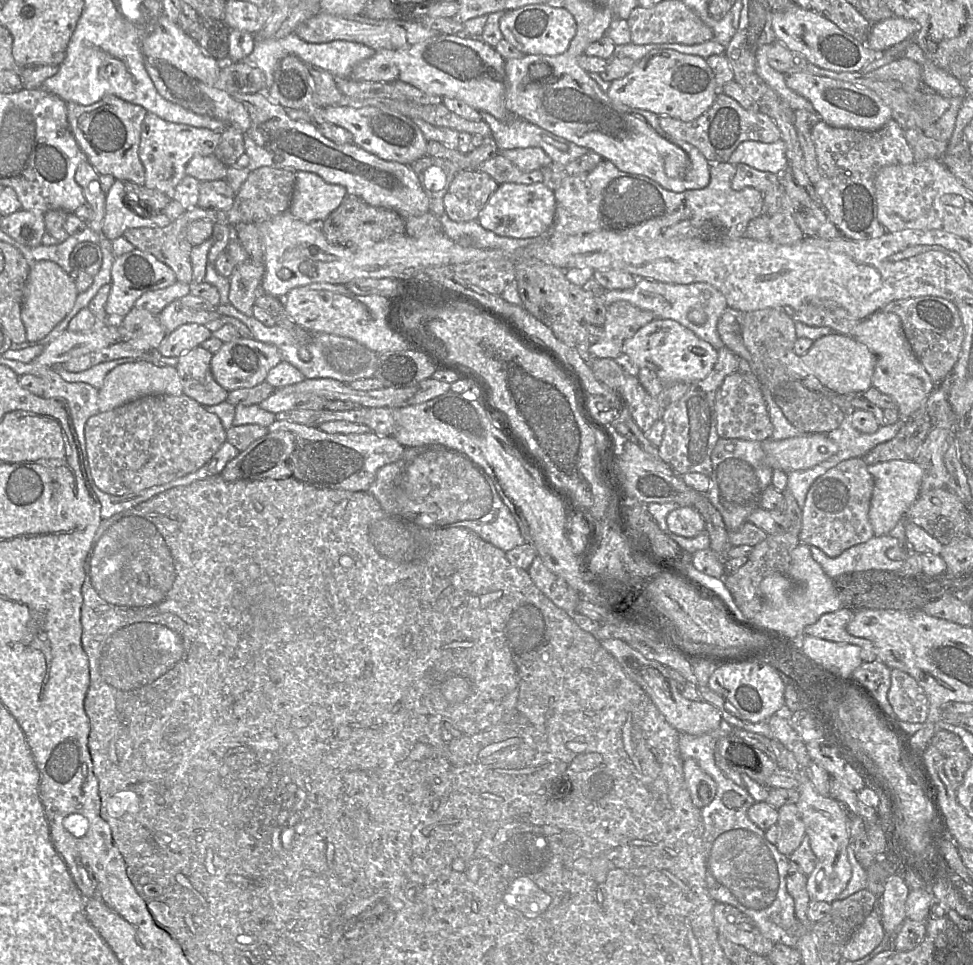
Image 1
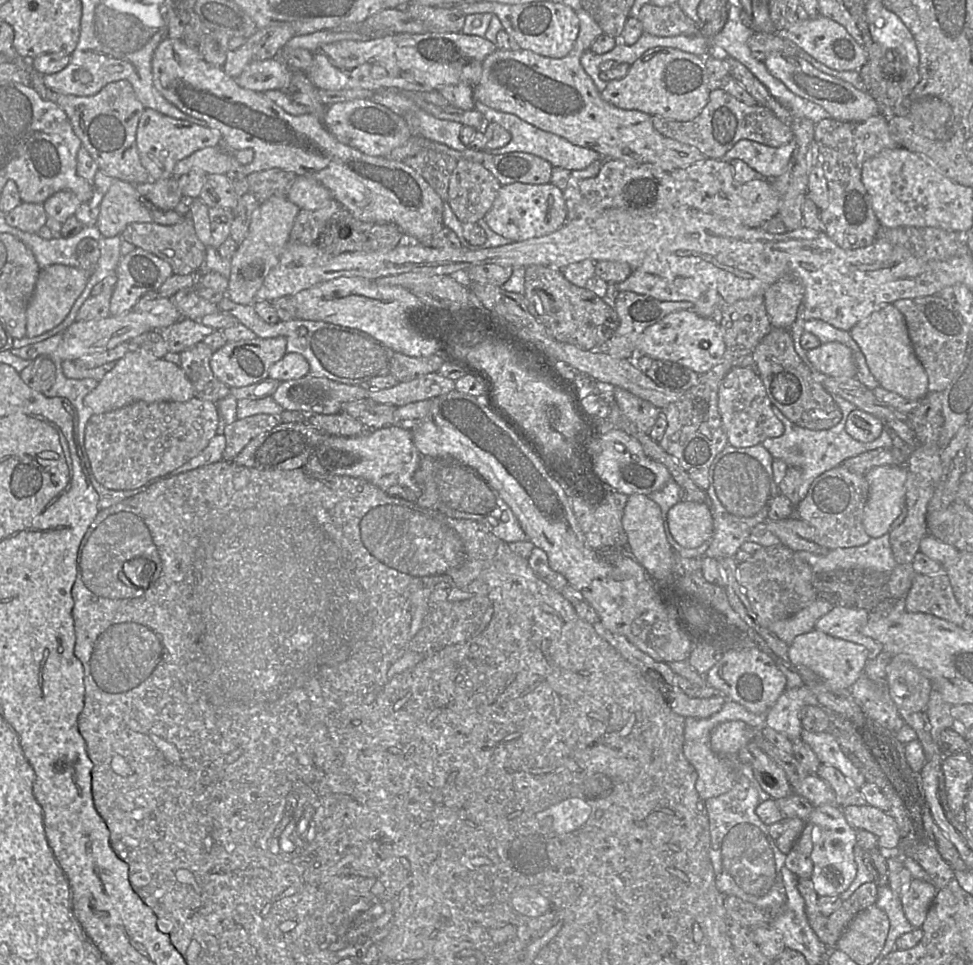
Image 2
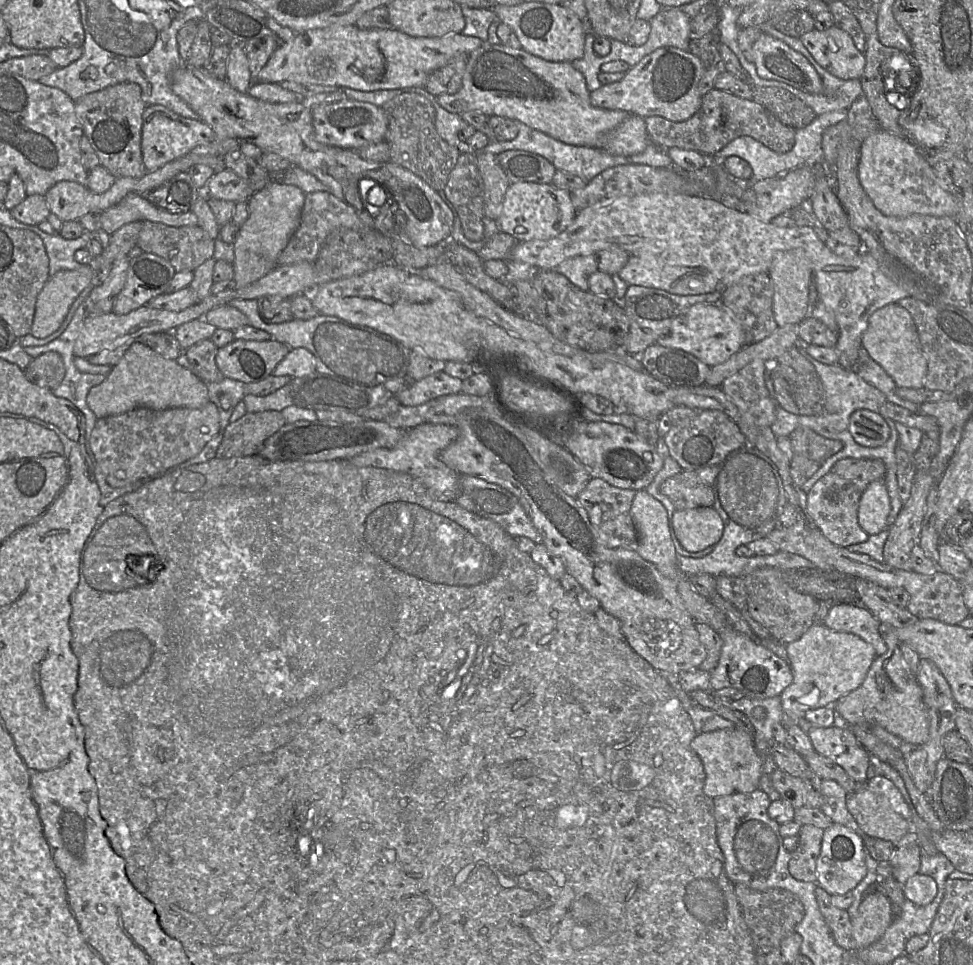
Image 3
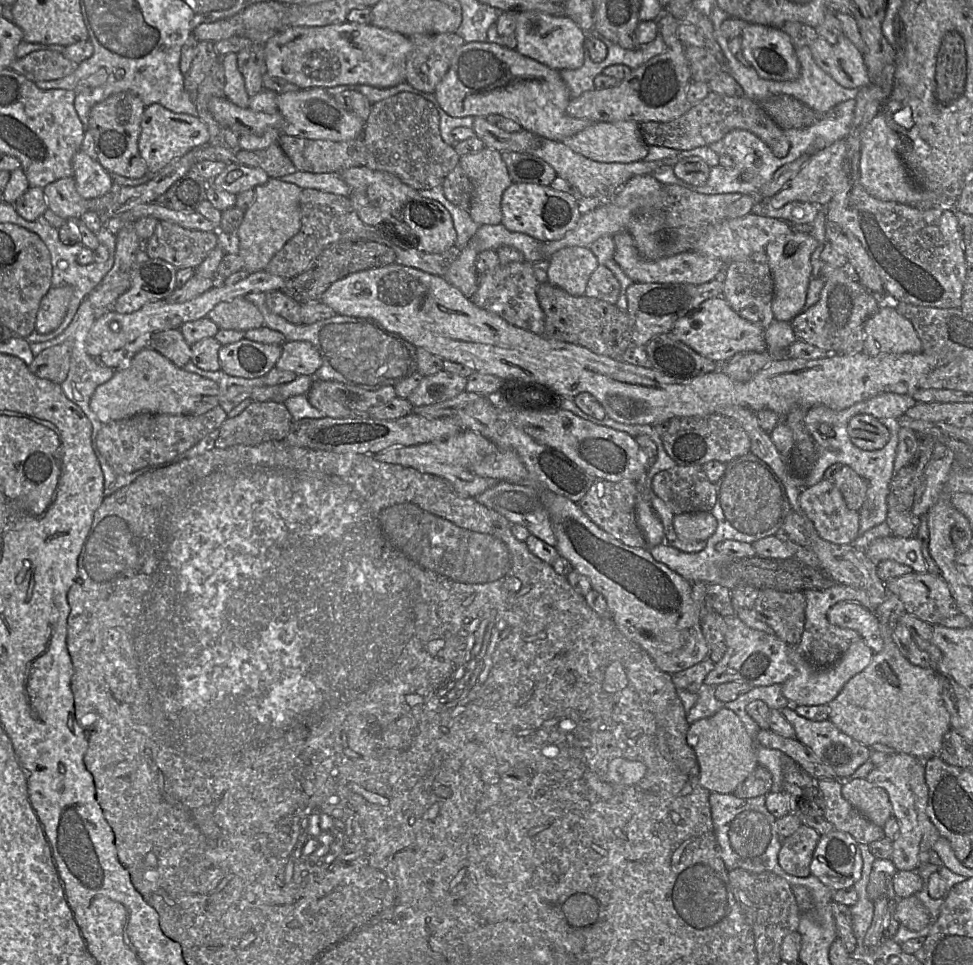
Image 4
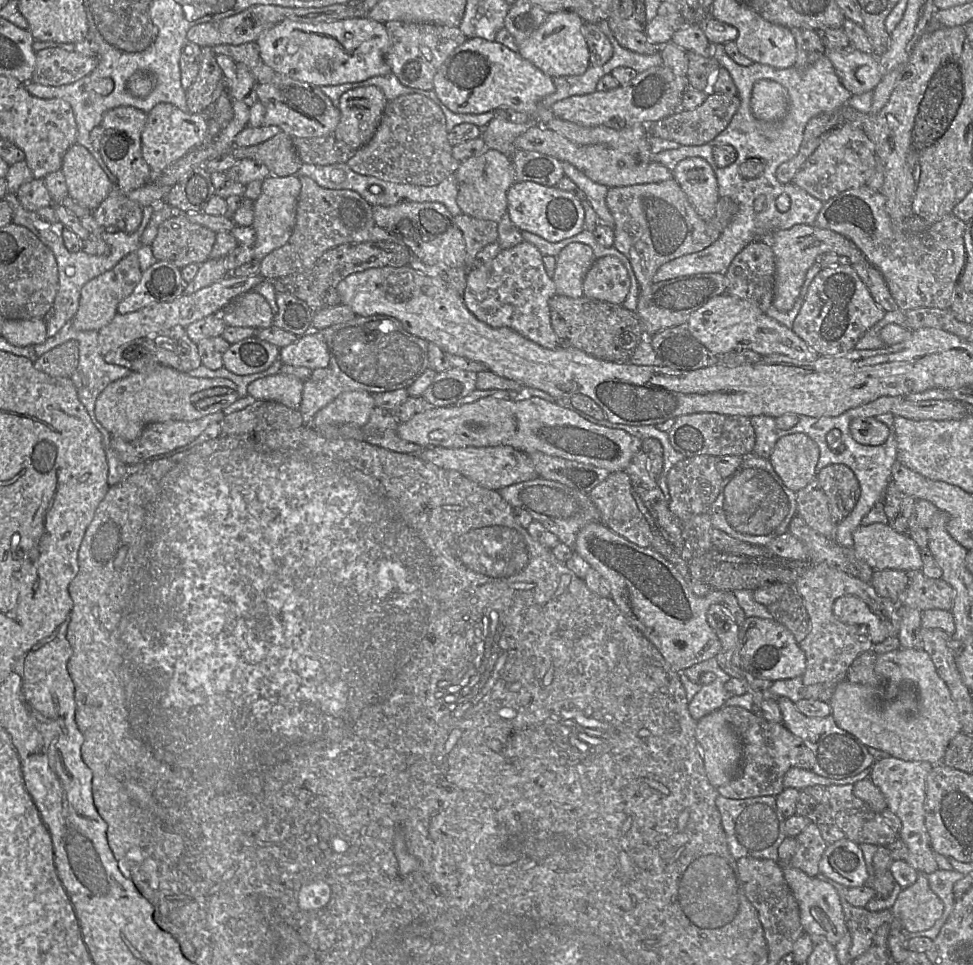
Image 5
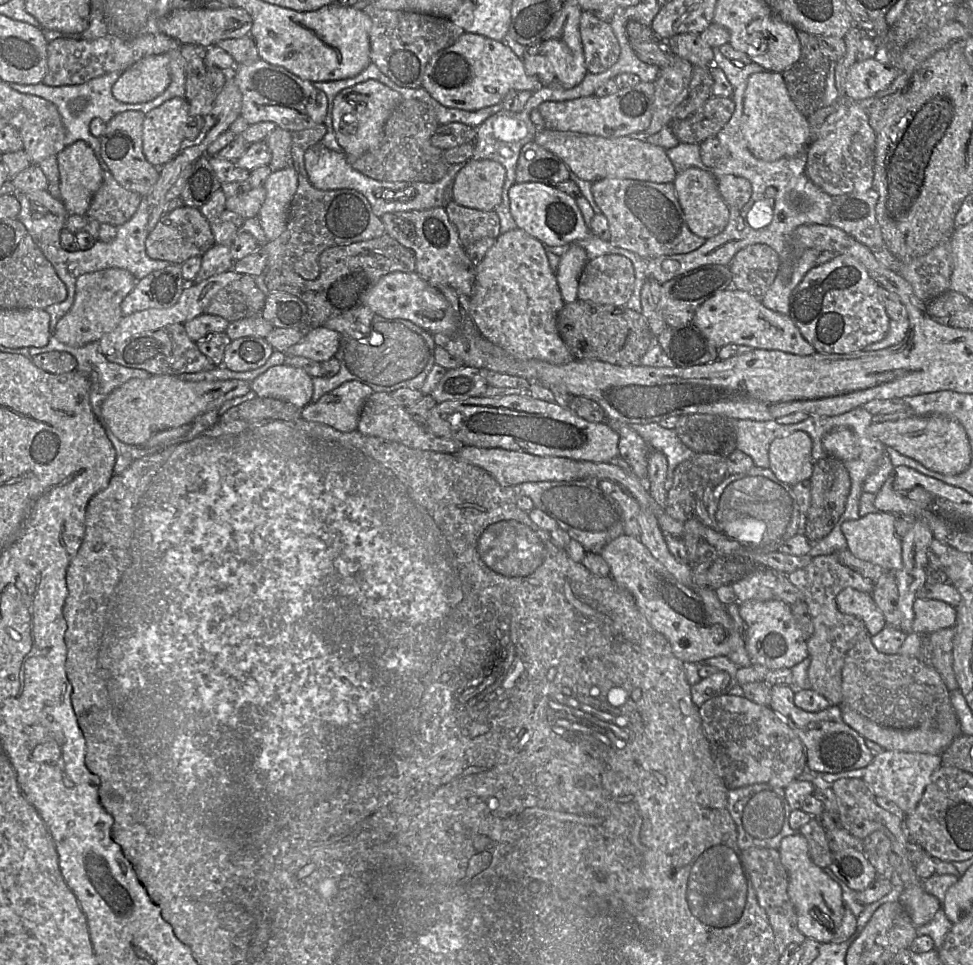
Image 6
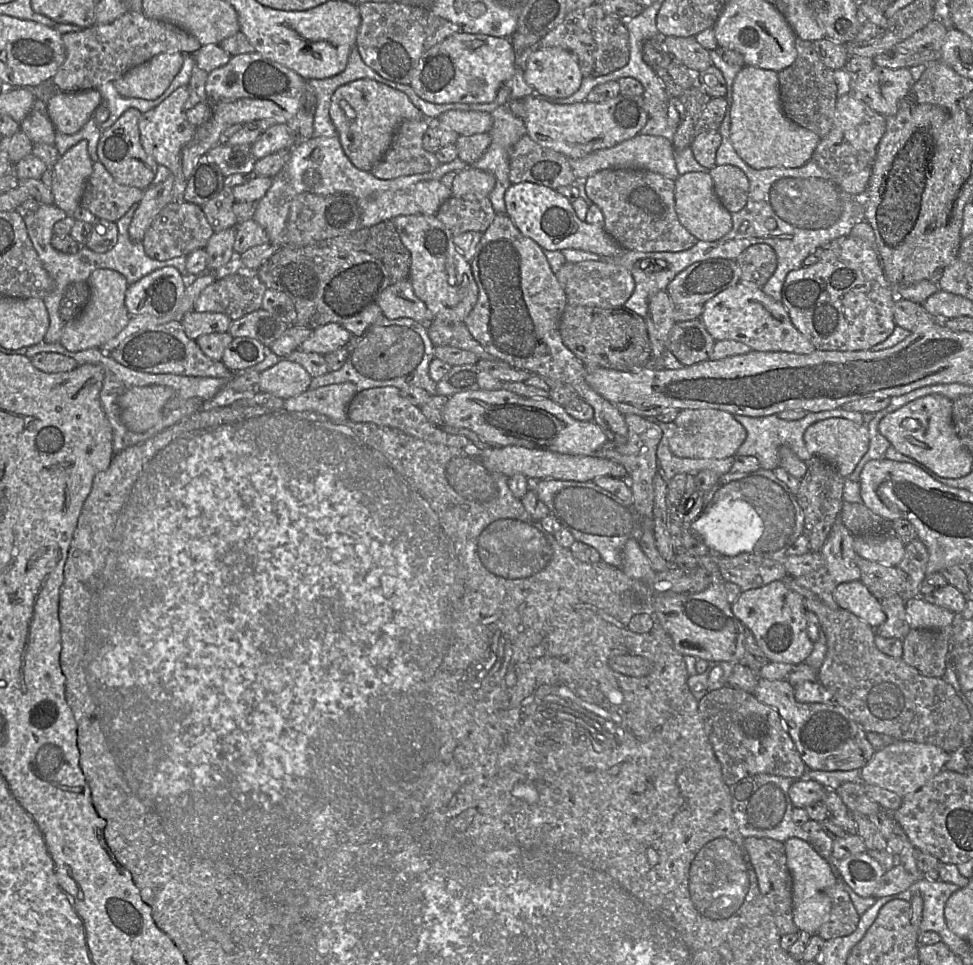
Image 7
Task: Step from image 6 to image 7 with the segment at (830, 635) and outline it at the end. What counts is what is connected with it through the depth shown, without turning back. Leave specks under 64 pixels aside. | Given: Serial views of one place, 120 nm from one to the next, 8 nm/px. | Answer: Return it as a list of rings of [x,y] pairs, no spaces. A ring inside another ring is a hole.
[[[840,517],[833,524],[831,533],[825,544],[820,549],[823,564],[817,570],[794,577],[797,584],[814,592],[826,605],[836,609],[840,607],[834,599],[834,590],[840,583],[860,580],[861,573],[857,566],[856,558],[859,555],[854,550],[854,534],[852,534]]]

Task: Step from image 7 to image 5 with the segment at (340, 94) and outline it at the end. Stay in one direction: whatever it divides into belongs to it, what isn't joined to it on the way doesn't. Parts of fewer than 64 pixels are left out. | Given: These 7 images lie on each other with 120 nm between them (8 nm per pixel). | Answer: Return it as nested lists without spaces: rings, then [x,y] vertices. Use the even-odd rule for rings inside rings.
[[[377,86],[344,92],[339,100],[340,120],[333,136],[353,149],[366,145],[380,124],[387,102]]]

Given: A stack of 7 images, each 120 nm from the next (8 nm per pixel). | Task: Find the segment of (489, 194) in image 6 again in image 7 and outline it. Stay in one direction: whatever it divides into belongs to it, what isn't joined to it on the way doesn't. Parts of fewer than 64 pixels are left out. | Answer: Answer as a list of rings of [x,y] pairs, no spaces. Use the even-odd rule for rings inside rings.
[[[471,166],[457,172],[452,183],[452,195],[467,200],[488,197],[493,190],[496,179],[490,172]]]

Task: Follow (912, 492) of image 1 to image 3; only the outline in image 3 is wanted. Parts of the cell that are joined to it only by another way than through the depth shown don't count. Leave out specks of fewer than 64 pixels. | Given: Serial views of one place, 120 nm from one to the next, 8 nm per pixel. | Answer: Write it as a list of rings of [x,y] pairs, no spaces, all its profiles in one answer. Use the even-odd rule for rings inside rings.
[[[883,479],[871,482],[862,493],[858,510],[859,525],[868,535],[875,535],[886,528],[891,502]]]

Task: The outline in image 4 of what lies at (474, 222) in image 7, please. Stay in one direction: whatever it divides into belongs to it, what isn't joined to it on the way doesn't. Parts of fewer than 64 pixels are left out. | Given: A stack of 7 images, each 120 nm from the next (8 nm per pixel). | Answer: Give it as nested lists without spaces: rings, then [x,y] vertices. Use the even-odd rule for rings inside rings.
[[[468,242],[444,275],[446,281],[458,288],[467,298],[471,298],[478,289],[479,274],[475,265],[478,254]]]

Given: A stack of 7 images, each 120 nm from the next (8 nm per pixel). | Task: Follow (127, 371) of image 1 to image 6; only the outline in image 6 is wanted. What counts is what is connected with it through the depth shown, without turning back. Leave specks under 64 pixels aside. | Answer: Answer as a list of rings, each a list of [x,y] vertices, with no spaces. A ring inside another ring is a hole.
[[[161,374],[146,379],[130,379],[113,390],[101,405],[101,416],[113,434],[122,442],[144,445],[154,434],[191,423],[194,418],[250,390],[250,383],[229,379],[219,381],[184,381],[177,375]]]

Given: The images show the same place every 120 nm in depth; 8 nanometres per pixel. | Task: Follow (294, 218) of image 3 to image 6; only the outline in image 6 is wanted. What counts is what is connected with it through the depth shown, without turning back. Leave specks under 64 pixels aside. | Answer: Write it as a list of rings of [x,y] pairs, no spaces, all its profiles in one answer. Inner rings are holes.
[[[294,167],[271,172],[265,185],[266,198],[258,218],[268,241],[278,238],[286,229],[290,205],[298,187]]]

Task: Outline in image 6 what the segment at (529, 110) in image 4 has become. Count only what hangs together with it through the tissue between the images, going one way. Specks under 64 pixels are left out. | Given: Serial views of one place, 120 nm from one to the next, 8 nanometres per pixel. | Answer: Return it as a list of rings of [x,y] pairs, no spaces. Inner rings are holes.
[[[464,32],[451,46],[431,58],[422,87],[446,107],[476,111],[502,102],[511,90],[534,92],[543,85],[525,72],[523,59],[501,41]]]

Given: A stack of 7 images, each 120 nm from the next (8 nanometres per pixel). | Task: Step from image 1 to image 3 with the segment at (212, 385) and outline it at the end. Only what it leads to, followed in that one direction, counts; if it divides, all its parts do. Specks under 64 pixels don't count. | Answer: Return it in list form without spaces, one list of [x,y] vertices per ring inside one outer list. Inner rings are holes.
[[[211,339],[199,341],[185,350],[192,372],[205,383],[220,382],[225,378],[216,364],[218,350]]]

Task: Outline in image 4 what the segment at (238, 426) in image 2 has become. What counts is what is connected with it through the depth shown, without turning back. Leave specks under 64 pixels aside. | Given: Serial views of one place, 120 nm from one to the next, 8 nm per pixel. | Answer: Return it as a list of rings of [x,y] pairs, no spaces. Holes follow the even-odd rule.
[[[252,402],[242,413],[225,420],[215,447],[255,446],[284,440],[292,424],[293,418],[283,402]]]

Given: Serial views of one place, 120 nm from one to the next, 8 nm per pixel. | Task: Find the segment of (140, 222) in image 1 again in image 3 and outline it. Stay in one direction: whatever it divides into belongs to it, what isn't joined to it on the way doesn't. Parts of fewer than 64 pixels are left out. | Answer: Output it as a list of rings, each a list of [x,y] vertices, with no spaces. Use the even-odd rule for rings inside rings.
[[[128,193],[101,214],[101,228],[109,235],[134,221],[159,222],[173,227],[198,226],[198,218],[193,211],[170,212],[155,206],[138,193]]]

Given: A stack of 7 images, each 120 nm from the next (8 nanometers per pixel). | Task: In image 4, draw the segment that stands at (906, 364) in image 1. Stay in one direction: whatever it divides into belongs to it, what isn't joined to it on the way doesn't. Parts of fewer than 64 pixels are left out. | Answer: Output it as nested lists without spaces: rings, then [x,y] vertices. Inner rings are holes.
[[[882,304],[863,325],[863,353],[880,354],[922,353],[922,344],[912,323],[892,305]]]

